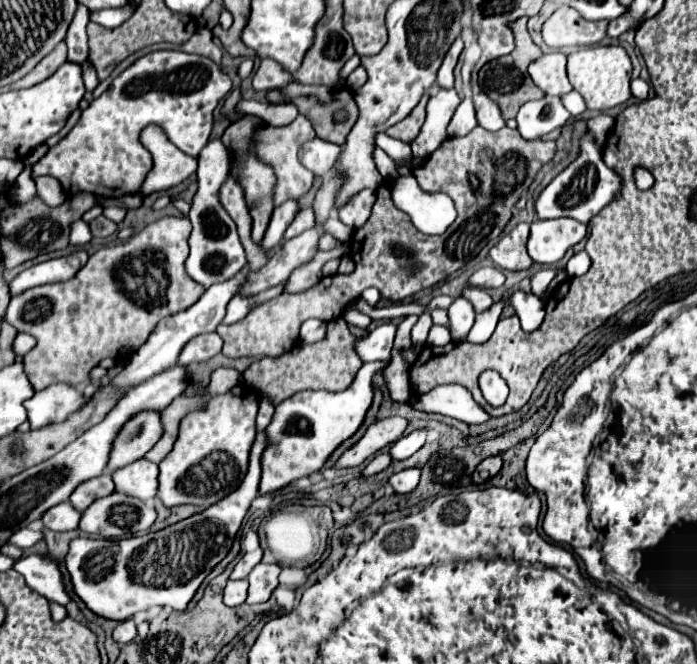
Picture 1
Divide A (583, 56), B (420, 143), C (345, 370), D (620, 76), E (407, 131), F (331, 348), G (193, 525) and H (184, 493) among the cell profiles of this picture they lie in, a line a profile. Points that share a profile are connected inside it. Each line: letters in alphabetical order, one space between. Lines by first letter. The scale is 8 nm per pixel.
A D
B
C F
E
G
H

